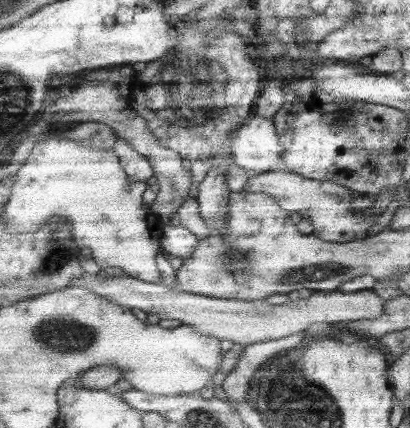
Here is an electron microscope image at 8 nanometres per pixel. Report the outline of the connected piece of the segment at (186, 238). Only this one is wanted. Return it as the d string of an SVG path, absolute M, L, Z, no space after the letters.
M179 223L165 227L163 247L161 247L165 253L179 257L181 261L187 261L187 259L191 259L191 255L197 251L199 245L201 245L201 239L187 227L183 227Z

